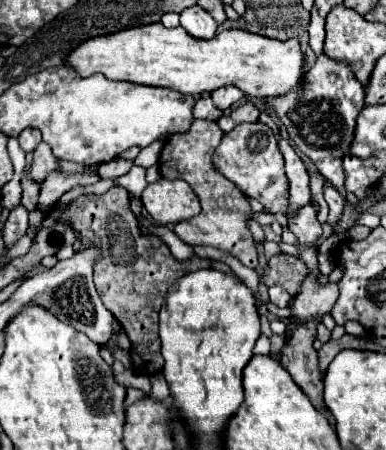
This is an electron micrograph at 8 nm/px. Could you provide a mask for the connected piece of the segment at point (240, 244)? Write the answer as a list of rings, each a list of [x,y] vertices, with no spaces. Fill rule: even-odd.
[[[194,120],[190,126],[190,132],[182,136],[172,136],[166,140],[162,152],[160,152],[160,174],[164,178],[184,178],[194,194],[200,196],[202,212],[196,218],[190,218],[186,222],[178,222],[174,226],[174,232],[178,238],[190,246],[214,246],[220,250],[230,252],[236,256],[244,266],[256,268],[258,266],[258,254],[254,248],[252,234],[248,230],[248,220],[252,218],[250,202],[248,198],[220,172],[214,172],[212,168],[212,154],[216,146],[220,144],[224,132],[216,122],[208,120]]]

